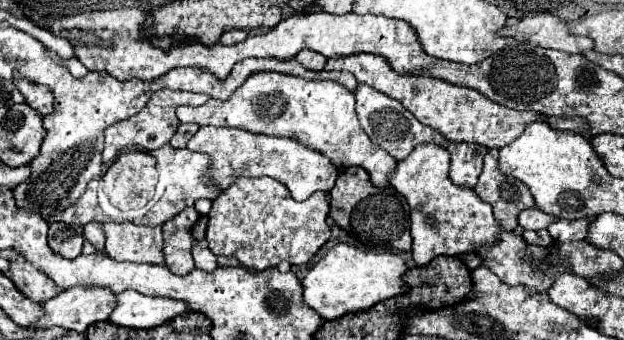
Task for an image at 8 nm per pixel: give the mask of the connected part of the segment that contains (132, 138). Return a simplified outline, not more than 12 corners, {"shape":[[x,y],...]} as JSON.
{"shape":[[158,90],[138,114],[106,128],[104,162],[126,146],[168,144],[176,106],[208,94]]}

